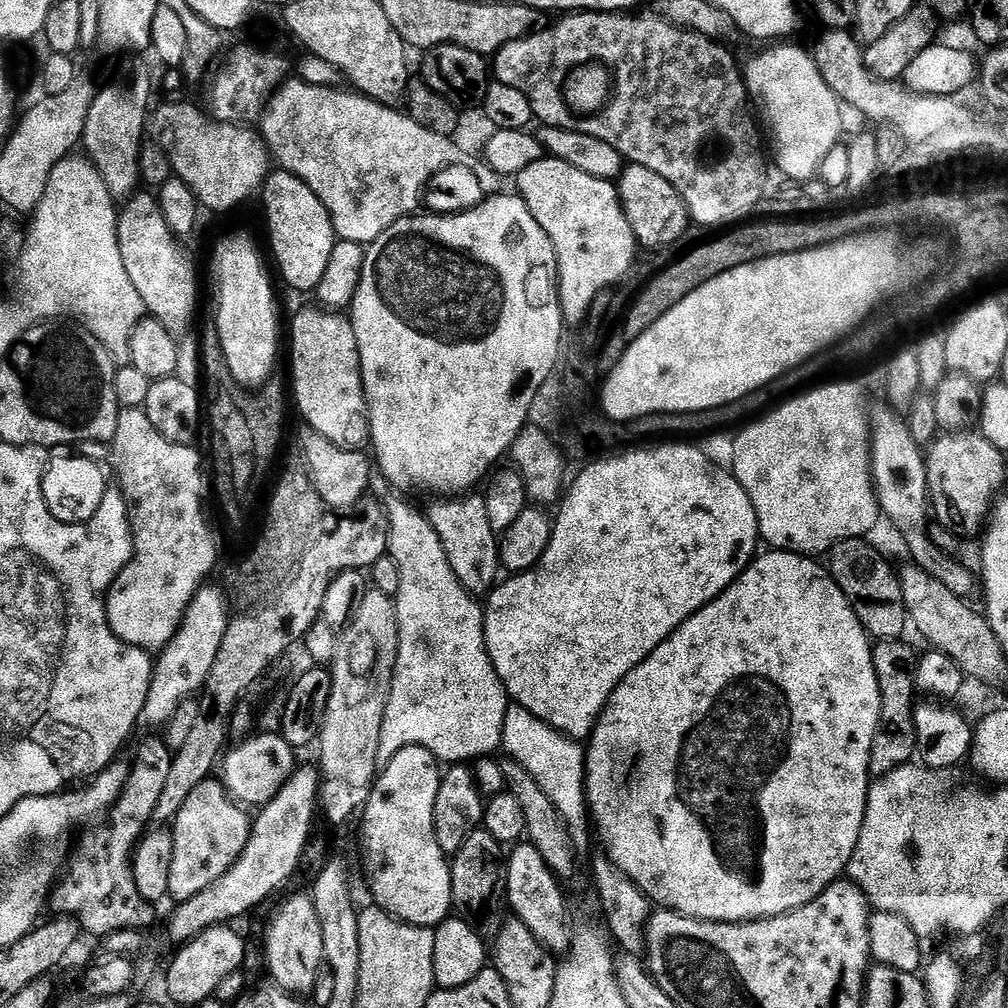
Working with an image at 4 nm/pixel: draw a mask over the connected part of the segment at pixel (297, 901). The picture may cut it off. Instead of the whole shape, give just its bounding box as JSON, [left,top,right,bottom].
[262,894,324,998]

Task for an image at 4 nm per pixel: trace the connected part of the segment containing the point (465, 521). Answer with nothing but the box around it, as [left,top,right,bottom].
[430,494,502,598]

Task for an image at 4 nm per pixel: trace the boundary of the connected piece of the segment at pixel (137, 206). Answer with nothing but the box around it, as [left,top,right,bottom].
[118,196,200,338]

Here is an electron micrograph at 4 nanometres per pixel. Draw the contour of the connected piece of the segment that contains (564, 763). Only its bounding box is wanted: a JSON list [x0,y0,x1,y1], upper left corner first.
[501,704,591,856]

